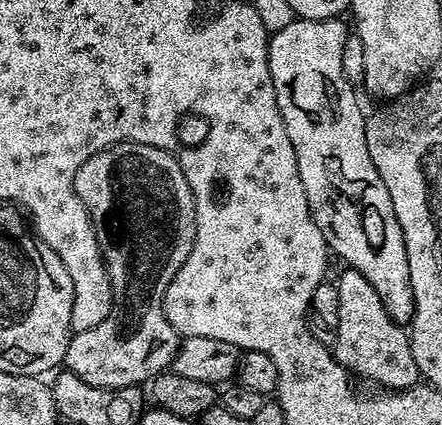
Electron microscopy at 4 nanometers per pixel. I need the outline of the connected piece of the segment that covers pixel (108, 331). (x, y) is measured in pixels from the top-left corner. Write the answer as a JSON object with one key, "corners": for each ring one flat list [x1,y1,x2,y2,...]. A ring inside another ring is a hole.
{"corners":[[118,142,87,160,74,177,74,191,90,213,90,224,106,265,114,301,110,315,100,320,96,328,79,330,71,337,64,359,65,369,80,376,84,384,109,390,149,383,157,374,167,373,173,367,180,335,166,319,164,278,154,270,138,270,134,274,134,262,162,262,166,250,188,252,194,247,198,212,192,188,188,188,188,176,184,176,177,157,169,150,139,142]]}

